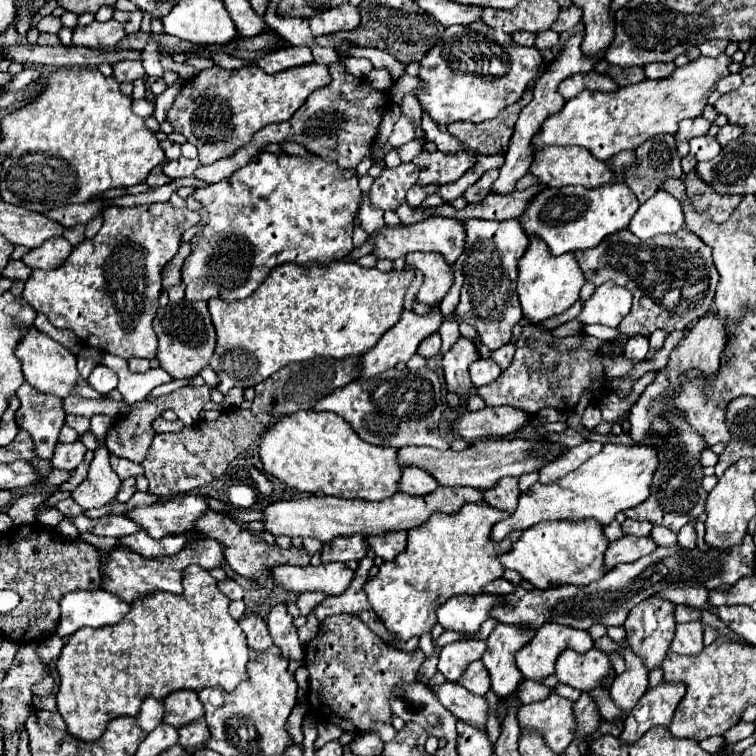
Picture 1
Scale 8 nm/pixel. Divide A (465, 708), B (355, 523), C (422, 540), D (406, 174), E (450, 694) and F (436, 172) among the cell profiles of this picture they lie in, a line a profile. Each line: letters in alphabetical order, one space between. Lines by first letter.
A E
B
C
D
F

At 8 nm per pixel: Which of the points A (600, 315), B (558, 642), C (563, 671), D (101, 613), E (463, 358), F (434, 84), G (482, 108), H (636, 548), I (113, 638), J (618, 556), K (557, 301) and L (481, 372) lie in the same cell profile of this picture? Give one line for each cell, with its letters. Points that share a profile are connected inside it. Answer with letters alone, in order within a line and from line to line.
A
B
C
D
E
F G
H J
I
K
L

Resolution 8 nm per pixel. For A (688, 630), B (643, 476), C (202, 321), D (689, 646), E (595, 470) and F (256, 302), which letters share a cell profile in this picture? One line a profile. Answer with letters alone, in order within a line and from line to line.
A D
B E
C
F

